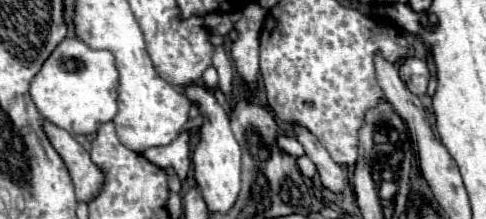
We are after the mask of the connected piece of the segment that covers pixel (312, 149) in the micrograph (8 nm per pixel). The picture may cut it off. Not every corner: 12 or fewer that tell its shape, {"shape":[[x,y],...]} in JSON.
{"shape":[[294,125],[306,155],[314,161],[322,185],[344,193],[342,167],[312,133]]}

